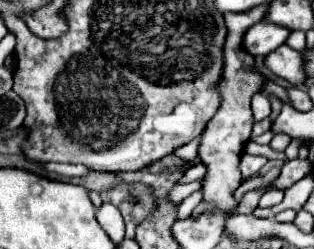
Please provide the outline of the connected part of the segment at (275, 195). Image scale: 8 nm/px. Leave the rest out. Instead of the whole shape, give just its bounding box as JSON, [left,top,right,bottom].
[260,187,284,208]

